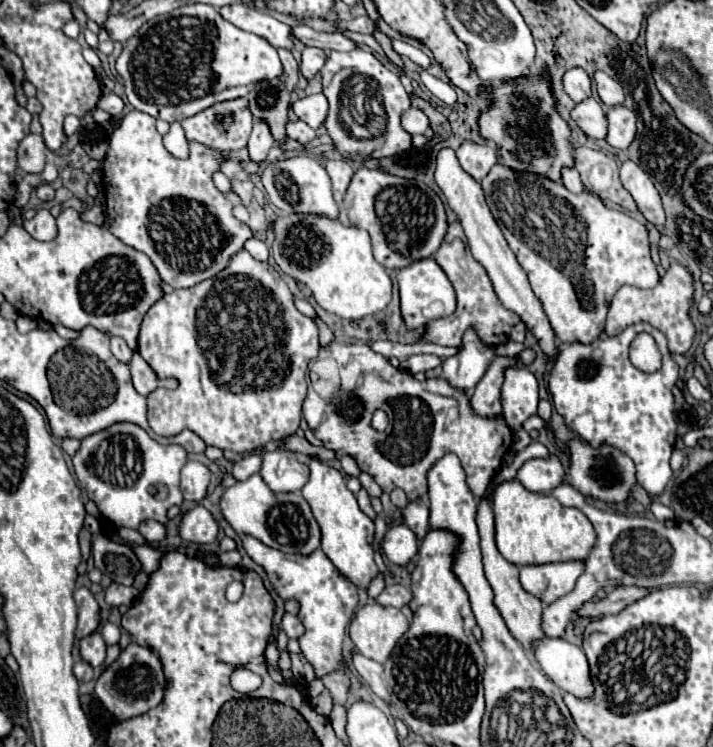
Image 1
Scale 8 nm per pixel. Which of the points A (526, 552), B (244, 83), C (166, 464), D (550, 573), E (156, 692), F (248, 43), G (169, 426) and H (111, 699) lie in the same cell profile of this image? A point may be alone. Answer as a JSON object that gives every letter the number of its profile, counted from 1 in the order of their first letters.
{"A":1,"B":2,"C":3,"D":4,"E":5,"F":2,"G":6,"H":5}

